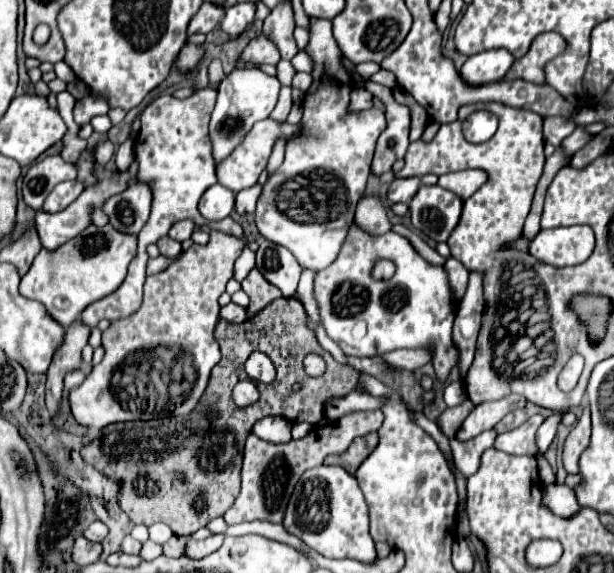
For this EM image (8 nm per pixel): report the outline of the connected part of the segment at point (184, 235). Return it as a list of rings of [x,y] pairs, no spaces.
[[[180,220],[180,222],[174,222],[174,225],[171,227],[171,238],[178,240],[178,242],[184,242],[190,238],[194,230],[194,222],[192,220]]]

